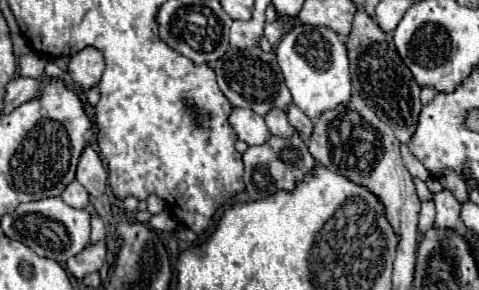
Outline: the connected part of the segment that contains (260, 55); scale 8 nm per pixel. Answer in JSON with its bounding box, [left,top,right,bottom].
[215,47,291,115]

